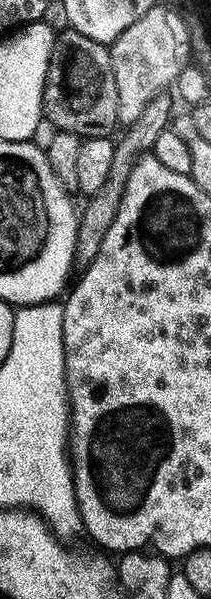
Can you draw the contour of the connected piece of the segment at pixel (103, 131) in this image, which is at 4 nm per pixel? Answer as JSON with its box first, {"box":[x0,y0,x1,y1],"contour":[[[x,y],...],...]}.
{"box":[43,28,118,137],"contour":[[[68,28],[67,33],[60,32],[55,39],[55,46],[51,52],[49,59],[49,67],[47,68],[47,78],[45,79],[45,87],[43,88],[43,111],[45,117],[55,125],[56,130],[60,133],[76,133],[78,137],[105,137],[112,131],[111,128],[116,128],[118,119],[118,93],[117,80],[114,78],[113,63],[110,57],[110,48],[102,41],[95,41],[89,35],[81,35],[73,28]]]}

